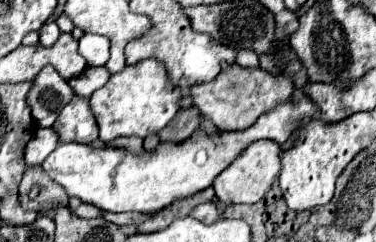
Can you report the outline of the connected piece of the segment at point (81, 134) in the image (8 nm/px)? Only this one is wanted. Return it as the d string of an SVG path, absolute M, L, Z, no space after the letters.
M74 97L58 115L58 119L54 121L52 129L58 133L58 139L60 143L92 143L98 139L98 125L96 125L96 119L88 107L88 99L84 97Z

